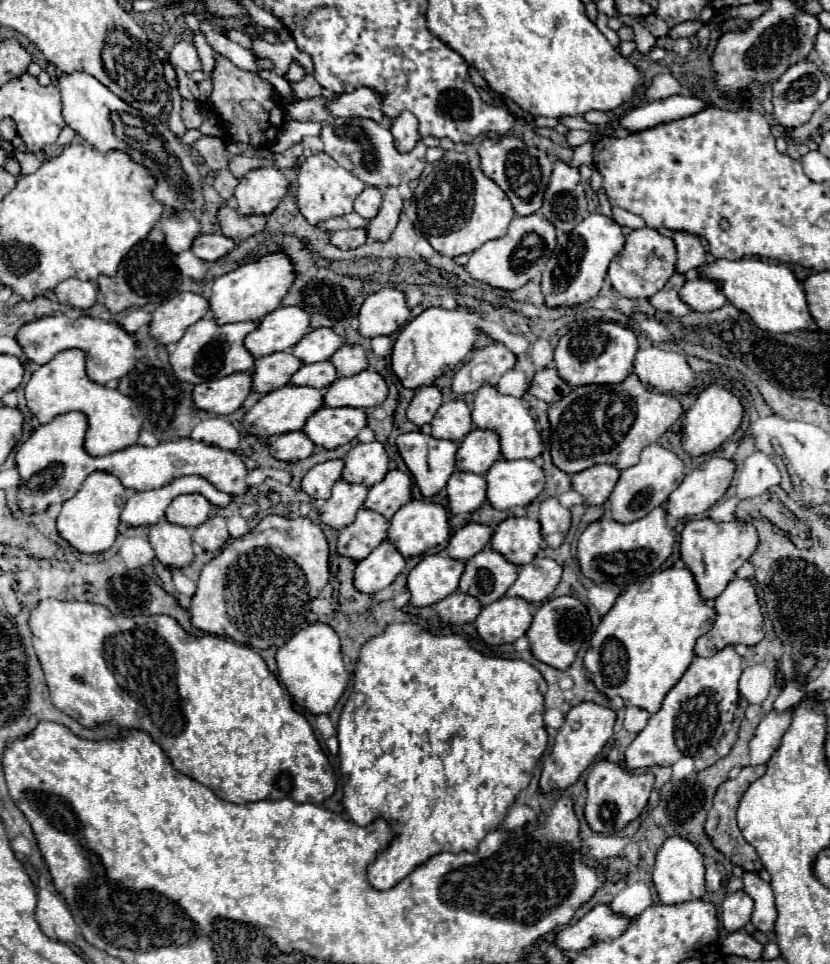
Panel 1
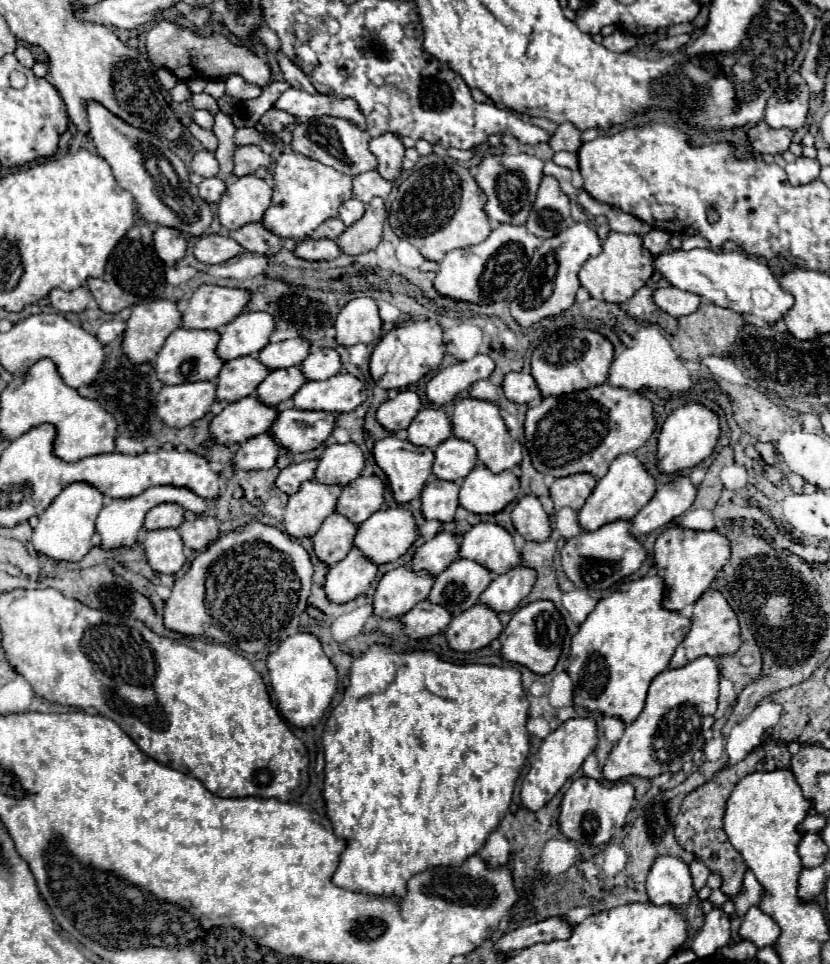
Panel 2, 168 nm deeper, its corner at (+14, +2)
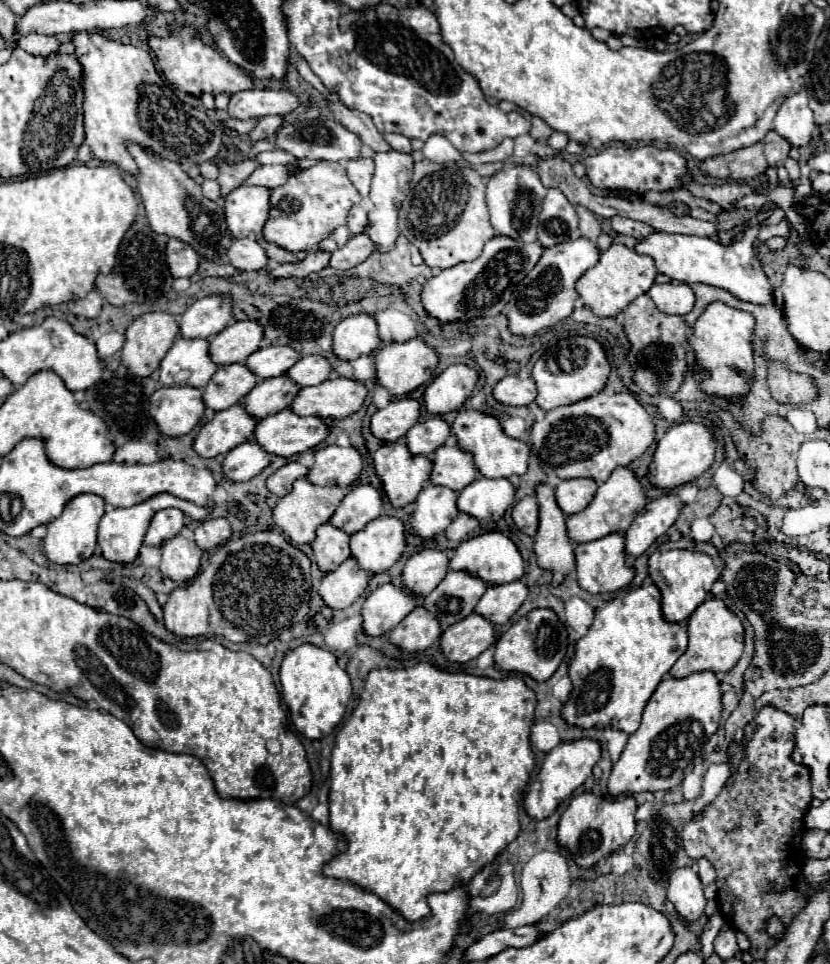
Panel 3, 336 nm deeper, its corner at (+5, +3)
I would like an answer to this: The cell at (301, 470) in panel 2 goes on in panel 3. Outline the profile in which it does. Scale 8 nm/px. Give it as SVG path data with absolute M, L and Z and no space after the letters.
M289 461L287 465L283 465L281 469L277 469L269 479L267 479L267 489L275 495L275 497L285 497L291 491L291 483L295 479L301 479L307 475L307 467Z

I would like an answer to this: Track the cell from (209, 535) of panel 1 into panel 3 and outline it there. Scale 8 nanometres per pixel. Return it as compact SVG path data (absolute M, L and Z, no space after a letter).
M207 519L203 523L197 525L195 529L195 543L203 549L203 551L213 551L221 545L225 545L231 537L231 525L227 519Z

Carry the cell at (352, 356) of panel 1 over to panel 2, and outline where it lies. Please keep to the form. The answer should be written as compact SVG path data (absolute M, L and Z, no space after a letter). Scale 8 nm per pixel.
M314 348L300 368L304 368L304 376L308 376L308 380L326 380L342 370L342 362L334 348Z

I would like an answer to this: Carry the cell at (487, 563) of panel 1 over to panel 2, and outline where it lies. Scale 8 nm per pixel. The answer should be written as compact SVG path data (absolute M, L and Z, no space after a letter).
M458 558L436 576L428 598L436 604L444 604L452 616L458 616L478 602L478 596L490 586L492 578L492 572L482 564Z

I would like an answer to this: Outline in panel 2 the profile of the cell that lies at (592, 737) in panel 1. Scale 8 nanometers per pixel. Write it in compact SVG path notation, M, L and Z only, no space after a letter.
M570 718L564 724L560 724L554 732L550 732L544 738L538 754L534 756L534 762L526 780L522 782L520 796L524 806L534 812L542 808L546 802L550 802L552 796L564 786L564 782L578 772L584 758L596 748L596 744L598 744L598 728L592 718Z

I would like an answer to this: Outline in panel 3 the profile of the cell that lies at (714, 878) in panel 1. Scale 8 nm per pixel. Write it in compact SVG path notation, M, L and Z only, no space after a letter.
M699 859L697 865L699 865L699 871L697 873L699 873L703 885L709 885L711 881L715 881L715 869L713 869L713 865L707 859Z

